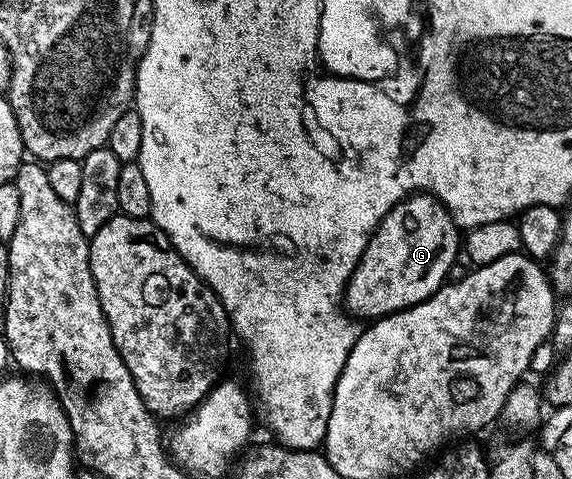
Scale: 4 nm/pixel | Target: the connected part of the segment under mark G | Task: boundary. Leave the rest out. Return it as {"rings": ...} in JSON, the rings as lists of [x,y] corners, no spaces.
{"rings":[[[410,194],[405,199],[400,200],[390,212],[381,219],[381,225],[378,226],[377,231],[369,240],[368,246],[365,248],[365,253],[361,256],[361,263],[357,265],[356,270],[353,271],[353,276],[349,279],[347,291],[343,297],[343,304],[346,309],[354,317],[362,318],[361,316],[369,316],[368,318],[380,318],[382,316],[389,316],[393,312],[401,312],[404,308],[415,306],[419,302],[429,299],[442,284],[446,283],[449,271],[453,268],[453,263],[456,262],[457,256],[459,260],[459,249],[463,244],[463,236],[459,231],[459,225],[456,220],[445,220],[445,215],[449,213],[449,209],[432,194]]]}

